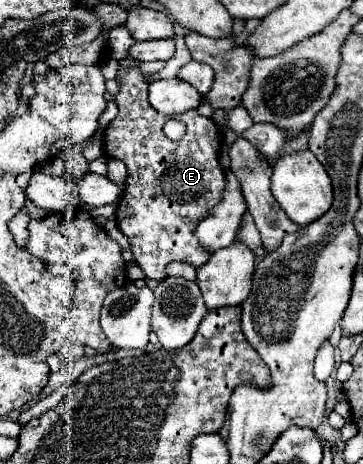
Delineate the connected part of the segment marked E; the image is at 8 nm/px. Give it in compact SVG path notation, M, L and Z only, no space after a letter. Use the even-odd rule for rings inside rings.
M120 69L120 91L116 95L118 115L106 129L104 149L108 157L122 159L128 167L126 189L116 207L116 219L120 231L130 239L134 259L148 279L162 281L166 277L166 265L170 261L186 261L200 267L208 261L208 253L196 245L192 237L196 225L208 217L210 209L222 199L226 177L218 165L221 149L220 137L212 119L198 115L198 111L186 111L176 115L186 123L188 131L180 141L172 141L162 133L168 117L158 113L148 101L146 75L134 69ZM164 201L176 201L172 205L172 223L164 223Z

